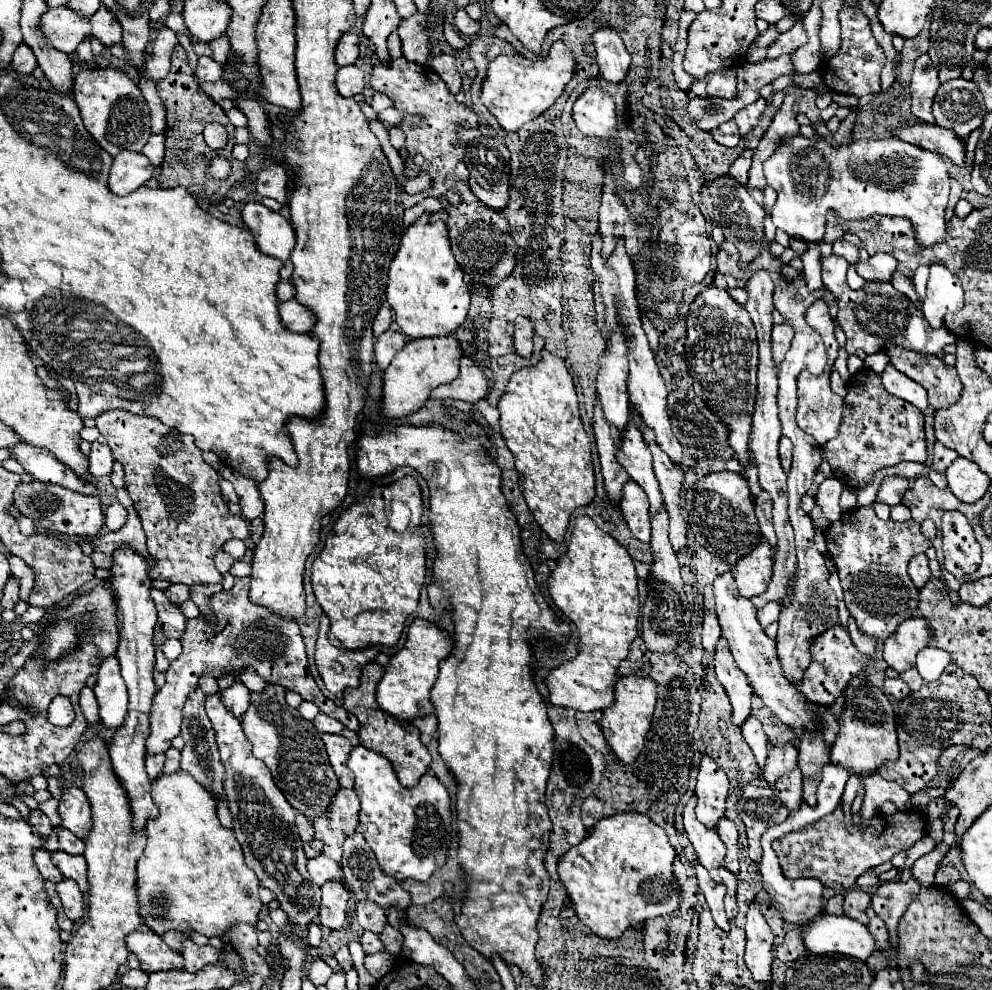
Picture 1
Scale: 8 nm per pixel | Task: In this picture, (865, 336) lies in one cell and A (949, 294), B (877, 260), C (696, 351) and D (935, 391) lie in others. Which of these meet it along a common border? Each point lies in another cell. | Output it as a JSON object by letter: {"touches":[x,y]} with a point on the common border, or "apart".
{"A":{"touches":[924,318]},"B":{"touches":[878,281]},"C":"apart","D":{"touches":[906,348]}}

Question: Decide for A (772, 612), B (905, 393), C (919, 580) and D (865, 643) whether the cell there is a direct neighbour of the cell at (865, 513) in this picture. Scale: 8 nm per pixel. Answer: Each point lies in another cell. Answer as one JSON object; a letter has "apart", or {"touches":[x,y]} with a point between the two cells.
{"A":"apart","B":"apart","C":{"touches":[908,572]},"D":{"touches":[859,629]}}

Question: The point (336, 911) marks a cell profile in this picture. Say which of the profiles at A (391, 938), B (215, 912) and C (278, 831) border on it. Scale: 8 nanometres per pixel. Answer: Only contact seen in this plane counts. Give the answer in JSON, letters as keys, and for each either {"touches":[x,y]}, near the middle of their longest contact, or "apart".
{"A":"apart","B":"apart","C":{"touches":[320,903]}}

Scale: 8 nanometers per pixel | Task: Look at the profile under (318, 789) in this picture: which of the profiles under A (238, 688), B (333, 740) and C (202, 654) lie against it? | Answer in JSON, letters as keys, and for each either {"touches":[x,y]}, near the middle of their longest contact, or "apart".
{"A":{"touches":[248,706]},"B":{"touches":[329,760]},"C":{"touches":[278,685]}}

